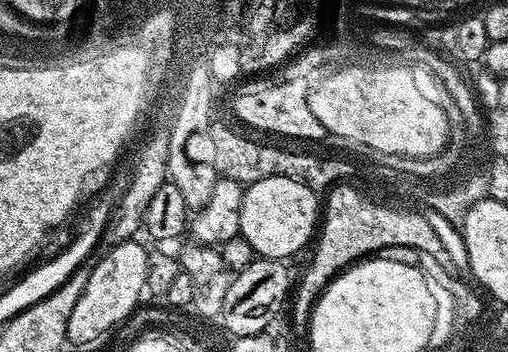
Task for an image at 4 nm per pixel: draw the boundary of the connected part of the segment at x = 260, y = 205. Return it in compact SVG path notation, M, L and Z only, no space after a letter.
M286 176L266 177L257 183L244 187L244 196L240 202L240 235L252 247L257 256L266 259L288 261L291 255L296 255L304 246L311 244L314 232L318 227L318 212L322 203L317 192L311 191L304 183Z

